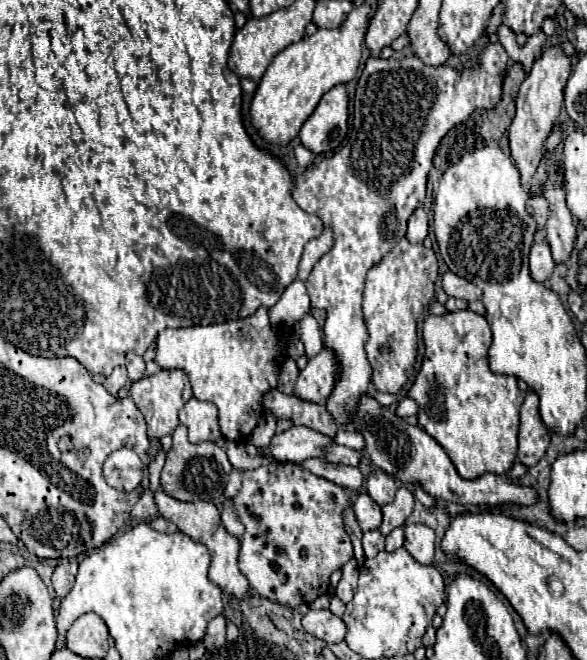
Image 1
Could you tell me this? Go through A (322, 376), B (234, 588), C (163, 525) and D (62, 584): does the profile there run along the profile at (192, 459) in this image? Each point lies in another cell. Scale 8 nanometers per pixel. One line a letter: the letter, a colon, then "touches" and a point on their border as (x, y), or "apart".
A: apart
B: touches (186, 501)
C: apart
D: apart

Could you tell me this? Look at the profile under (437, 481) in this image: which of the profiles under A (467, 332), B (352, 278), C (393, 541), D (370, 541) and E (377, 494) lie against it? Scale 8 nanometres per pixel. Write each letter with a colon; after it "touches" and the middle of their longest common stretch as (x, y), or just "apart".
A: touches (451, 459)
B: touches (357, 409)
C: apart
D: apart
E: touches (387, 473)

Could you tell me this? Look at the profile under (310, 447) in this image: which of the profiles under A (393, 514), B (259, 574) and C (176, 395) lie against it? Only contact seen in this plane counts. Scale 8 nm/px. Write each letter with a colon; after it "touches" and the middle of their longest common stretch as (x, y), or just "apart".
A: apart
B: touches (286, 461)
C: apart

